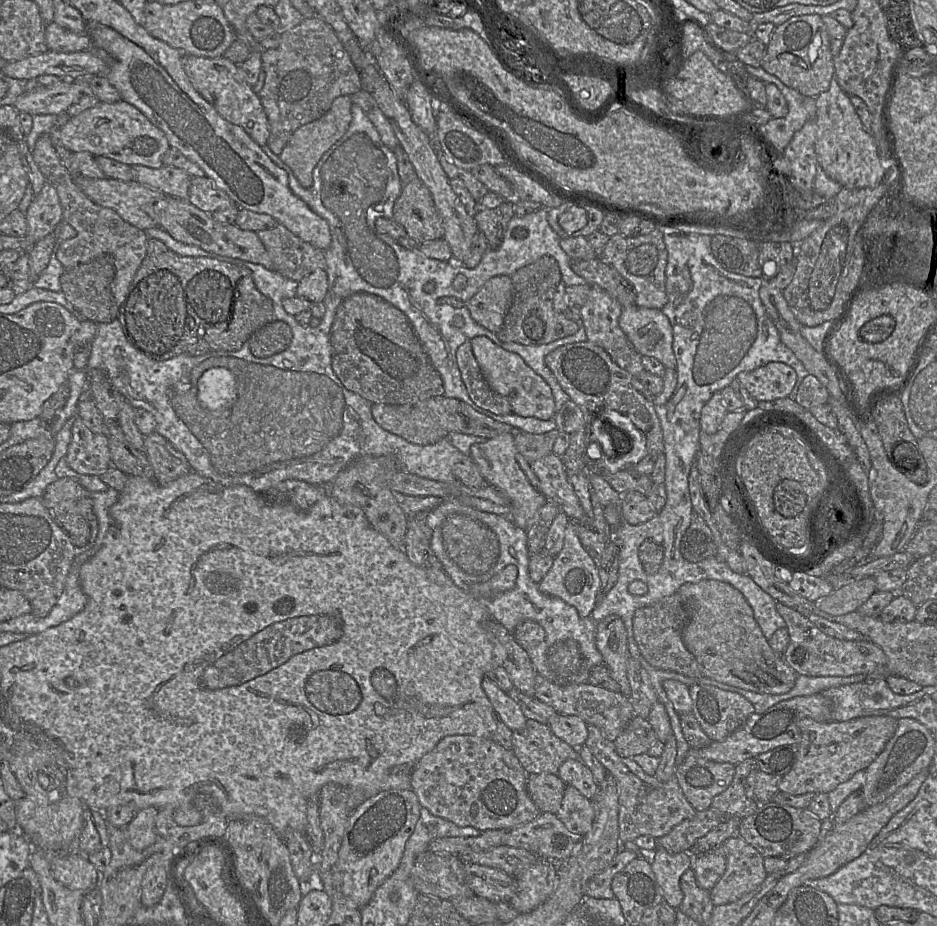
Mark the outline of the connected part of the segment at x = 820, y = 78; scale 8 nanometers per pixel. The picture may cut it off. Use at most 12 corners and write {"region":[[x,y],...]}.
{"region":[[821,16],[776,26],[761,67],[802,95],[835,75]]}

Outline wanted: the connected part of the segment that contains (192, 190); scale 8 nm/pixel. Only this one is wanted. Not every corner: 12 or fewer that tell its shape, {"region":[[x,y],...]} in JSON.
{"region":[[207,176],[192,177],[187,200],[209,214],[234,205]]}

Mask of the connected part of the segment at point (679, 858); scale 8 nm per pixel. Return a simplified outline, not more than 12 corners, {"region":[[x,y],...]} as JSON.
{"region":[[691,852],[650,854],[665,902],[678,909],[680,878],[691,867]]}

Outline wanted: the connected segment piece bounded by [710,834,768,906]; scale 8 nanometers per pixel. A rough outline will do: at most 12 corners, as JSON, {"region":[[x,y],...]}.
{"region":[[738,834],[723,842],[726,869],[714,906],[755,890],[768,875],[764,857]]}

